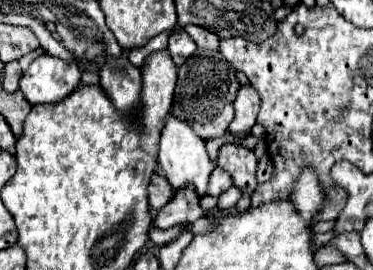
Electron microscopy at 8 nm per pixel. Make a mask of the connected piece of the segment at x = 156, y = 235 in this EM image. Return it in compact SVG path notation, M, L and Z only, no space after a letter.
M188 223L178 224L178 226L174 226L168 230L160 230L152 226L148 232L149 239L153 244L162 246L174 241L188 225Z

